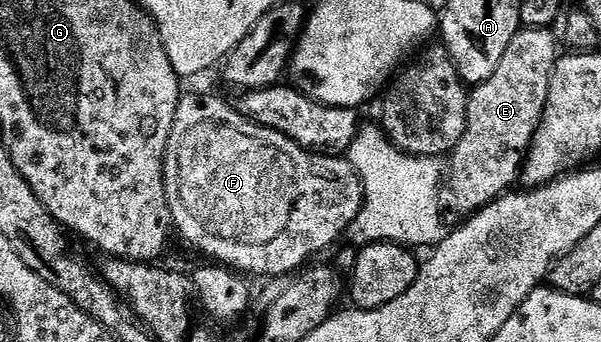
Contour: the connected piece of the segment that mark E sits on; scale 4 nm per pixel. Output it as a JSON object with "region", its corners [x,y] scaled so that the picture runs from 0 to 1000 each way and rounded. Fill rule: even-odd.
{"region":[[[867,82],[855,117],[849,117],[849,140],[842,140],[829,199],[822,199],[822,222],[815,222],[815,234],[790,254],[779,278],[779,360],[774,368],[774,392],[749,447],[745,485],[742,474],[742,556],[744,564],[745,556],[752,564],[754,596],[772,632],[812,602],[832,570],[847,564],[857,547],[852,541],[867,518],[874,459],[885,430],[899,354],[905,348],[908,281],[915,269],[918,213],[925,205],[928,111],[918,96],[917,85]]]}

